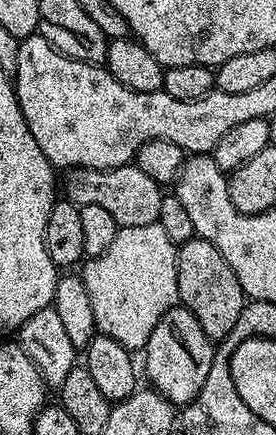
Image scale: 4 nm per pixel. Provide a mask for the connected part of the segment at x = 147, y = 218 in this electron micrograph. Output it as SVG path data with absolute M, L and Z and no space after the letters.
M135 164L122 165L112 169L94 169L93 167L77 167L68 169L61 177L61 193L74 205L93 203L113 215L120 227L145 227L158 222L161 215L161 199L164 190L145 171Z

